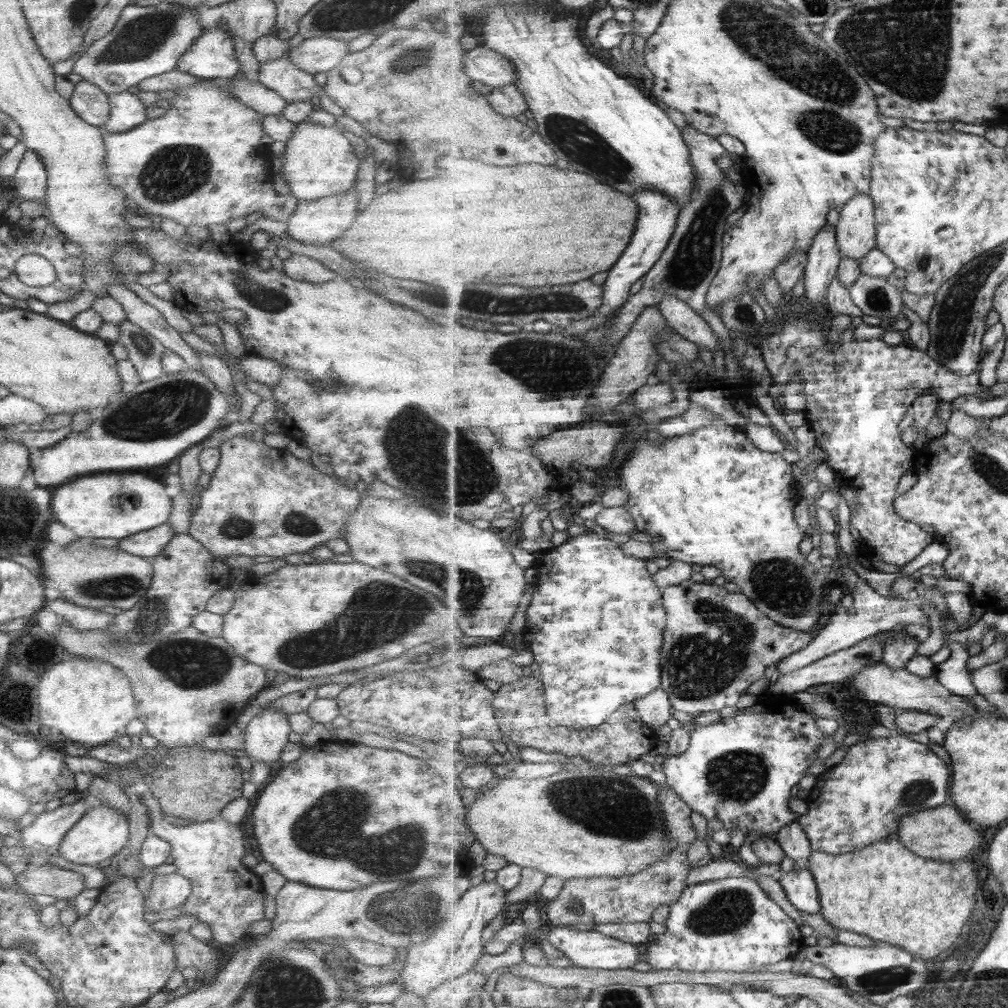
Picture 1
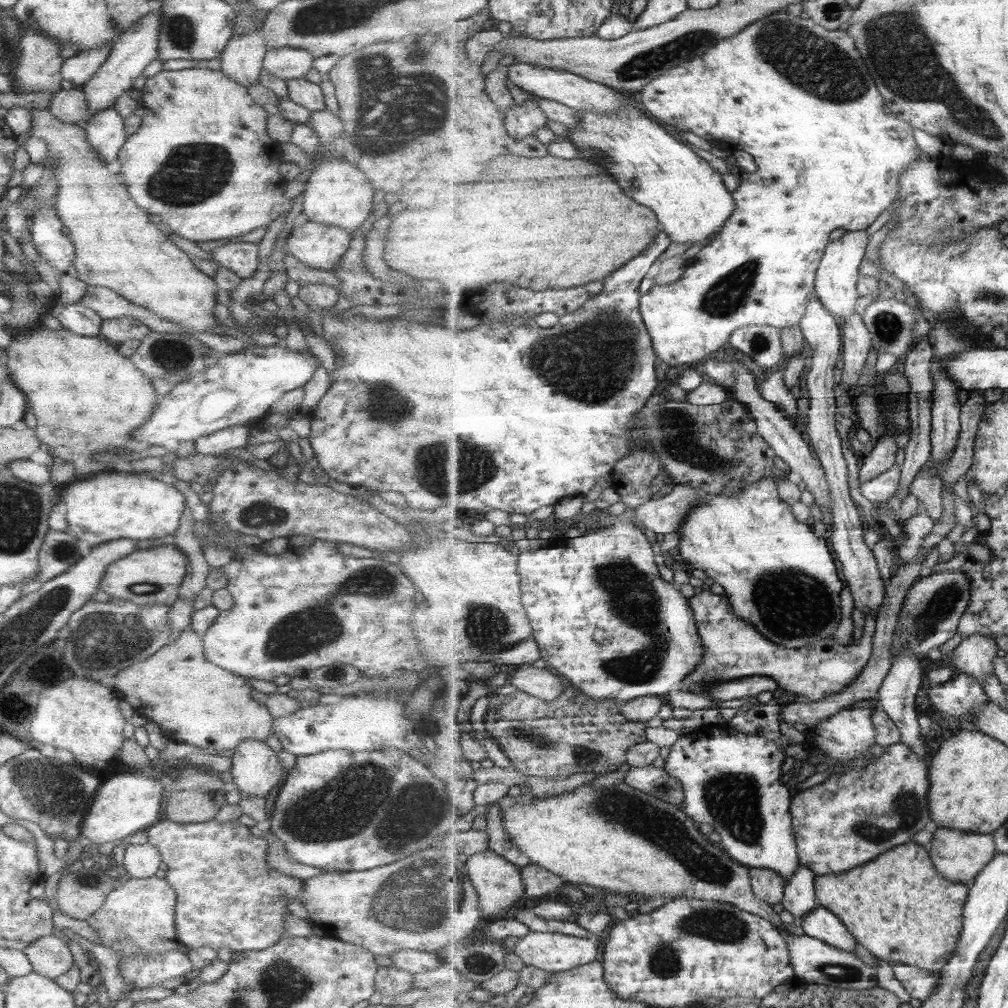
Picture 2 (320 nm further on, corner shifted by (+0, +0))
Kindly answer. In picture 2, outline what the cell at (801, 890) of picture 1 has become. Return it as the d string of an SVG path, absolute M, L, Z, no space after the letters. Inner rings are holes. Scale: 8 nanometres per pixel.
M819 905L813 912L806 914L801 920L805 934L822 940L835 948L855 952L859 946L853 933L845 926L840 916L828 908Z

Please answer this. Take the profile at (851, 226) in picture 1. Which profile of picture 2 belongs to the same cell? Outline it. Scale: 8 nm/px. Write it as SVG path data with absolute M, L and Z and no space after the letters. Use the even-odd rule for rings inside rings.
M865 230L847 232L842 238L829 242L822 264L818 269L816 295L841 324L854 314L859 304L858 282L861 275L861 264L867 255L867 244L869 244L869 236Z

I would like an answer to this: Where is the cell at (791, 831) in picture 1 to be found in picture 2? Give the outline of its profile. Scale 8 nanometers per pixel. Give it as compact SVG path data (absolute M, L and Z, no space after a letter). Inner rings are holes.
M802 864L800 870L786 881L782 906L797 920L803 920L806 914L813 912L820 904L816 897L815 874Z

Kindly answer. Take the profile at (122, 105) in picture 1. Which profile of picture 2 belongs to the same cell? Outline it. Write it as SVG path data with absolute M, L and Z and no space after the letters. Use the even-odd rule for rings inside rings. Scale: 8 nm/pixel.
M110 106L91 114L85 122L82 129L87 144L101 162L112 166L126 139L123 118Z

